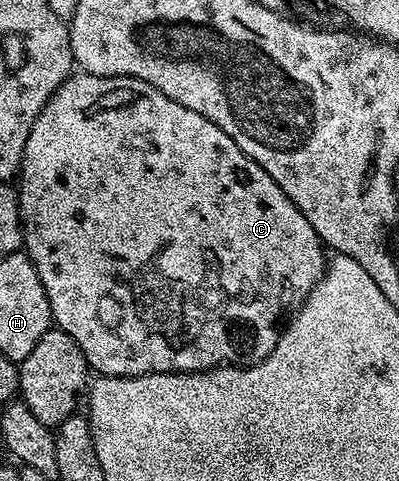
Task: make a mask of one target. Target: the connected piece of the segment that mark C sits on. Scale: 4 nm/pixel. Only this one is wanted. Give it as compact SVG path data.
M84 72L70 74L69 79L53 93L51 100L47 100L47 104L39 112L39 116L31 128L31 136L27 136L27 148L23 152L19 171L20 182L21 186L16 187L17 210L21 214L24 253L28 254L30 260L35 264L35 272L39 272L39 280L43 280L43 288L47 292L47 300L53 313L54 323L60 330L67 332L67 336L71 336L71 340L75 340L75 344L79 344L90 371L97 376L126 378L127 376L143 376L144 374L193 374L196 370L211 370L215 366L226 364L254 366L255 363L271 356L271 352L281 335L283 323L297 313L297 309L307 300L311 288L315 288L315 284L325 275L326 247L323 245L321 237L315 232L315 228L311 228L311 224L307 224L307 216L303 216L303 212L299 212L299 208L295 208L295 204L287 196L287 192L283 192L283 188L279 188L279 184L275 184L275 180L271 180L271 176L259 163L247 157L239 148L239 144L235 144L235 140L231 140L231 136L227 136L227 132L223 132L223 128L211 124L211 120L207 120L207 116L199 116L199 112L191 112L191 108L183 108L183 104L175 104L175 100L163 96L163 92L159 92L159 88L155 88L138 78L128 78L127 76L108 78Z

